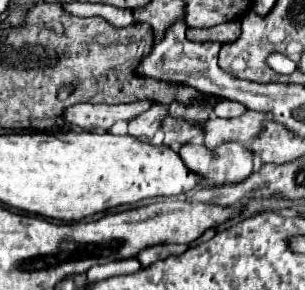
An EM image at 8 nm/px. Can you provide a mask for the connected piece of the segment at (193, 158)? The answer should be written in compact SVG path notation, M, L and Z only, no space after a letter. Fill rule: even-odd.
M226 142L214 150L200 144L182 144L178 154L192 172L214 184L244 180L244 176L250 176L254 160L254 152L238 142Z

